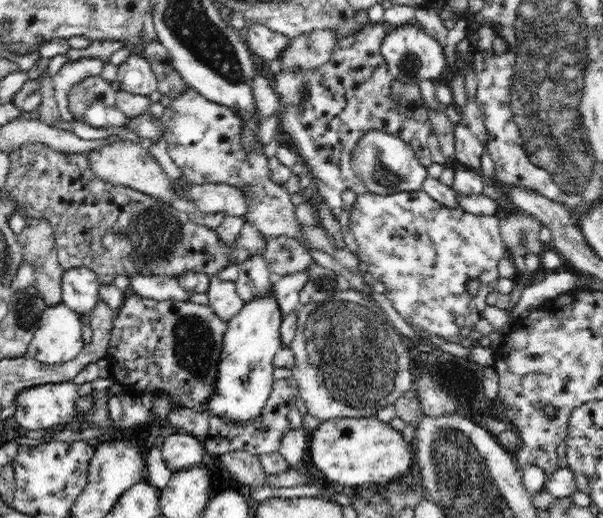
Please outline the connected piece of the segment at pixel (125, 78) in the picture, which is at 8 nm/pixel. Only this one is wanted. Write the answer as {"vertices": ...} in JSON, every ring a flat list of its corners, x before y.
{"vertices":[[131,55,118,69,120,89,133,95,148,96,158,91,158,81,149,63]]}

